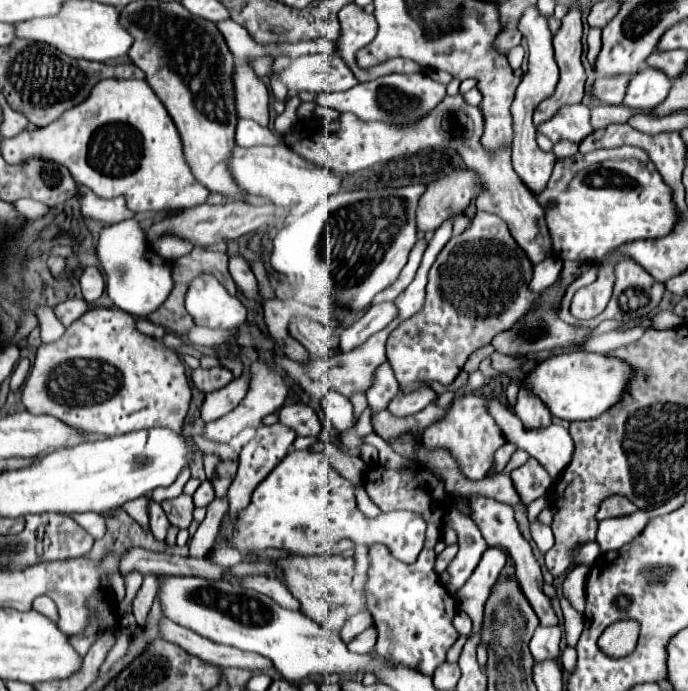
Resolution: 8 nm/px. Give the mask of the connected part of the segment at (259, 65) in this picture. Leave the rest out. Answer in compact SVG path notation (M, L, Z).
M255 58L255 62L251 62L251 66L255 68L255 72L257 72L257 76L259 78L265 78L265 76L269 76L271 74L271 66L273 66L273 60L275 58Z

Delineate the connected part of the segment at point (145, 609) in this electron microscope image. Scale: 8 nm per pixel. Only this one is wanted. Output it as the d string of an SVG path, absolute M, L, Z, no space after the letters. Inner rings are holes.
M147 576L147 578L143 580L143 586L139 588L137 596L133 598L131 612L135 614L139 626L145 624L145 618L147 618L147 614L149 614L149 608L151 608L153 600L155 600L155 590L157 590L157 582L155 582L151 576Z

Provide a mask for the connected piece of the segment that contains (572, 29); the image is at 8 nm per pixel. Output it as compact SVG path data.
M573 6L573 8L569 8L569 14L563 18L561 30L553 36L555 62L557 62L561 74L559 74L559 82L557 82L555 92L551 94L551 98L545 98L545 100L539 102L539 106L535 108L535 112L533 112L533 122L535 122L535 126L539 126L541 122L549 120L561 106L565 106L565 104L577 104L577 102L581 102L581 98L583 98L583 92L585 92L585 68L583 68L583 64L581 64L581 52L583 52L581 32L583 32L583 26L581 26L581 10L579 10L579 6Z

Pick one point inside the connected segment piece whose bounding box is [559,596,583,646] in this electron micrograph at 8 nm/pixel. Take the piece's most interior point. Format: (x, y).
(573, 623)

